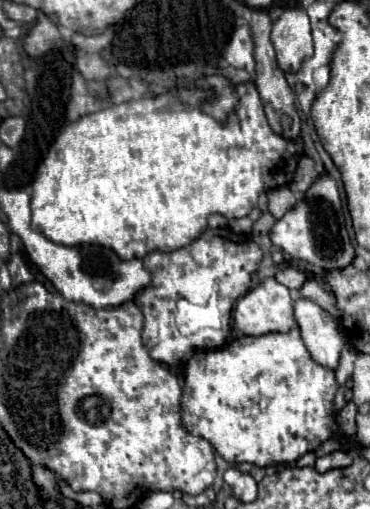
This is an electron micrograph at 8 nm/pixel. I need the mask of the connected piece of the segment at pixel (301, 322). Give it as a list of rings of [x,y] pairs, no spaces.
[[[298,299],[294,303],[294,317],[312,359],[322,367],[336,371],[344,349],[340,323],[328,311],[308,299]]]

